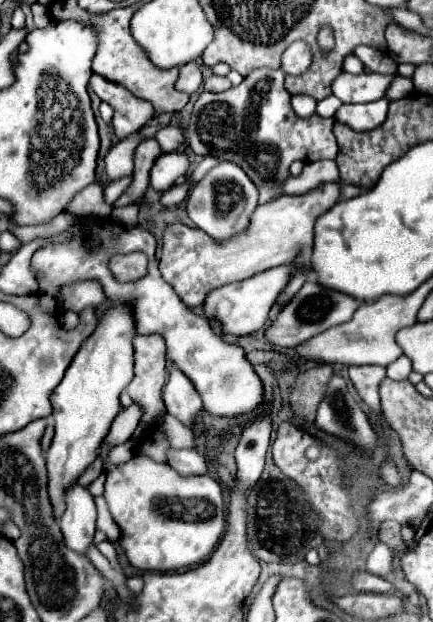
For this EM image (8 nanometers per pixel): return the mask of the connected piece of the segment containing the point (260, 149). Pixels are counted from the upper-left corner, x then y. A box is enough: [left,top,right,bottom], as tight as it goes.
[187,68,337,204]

